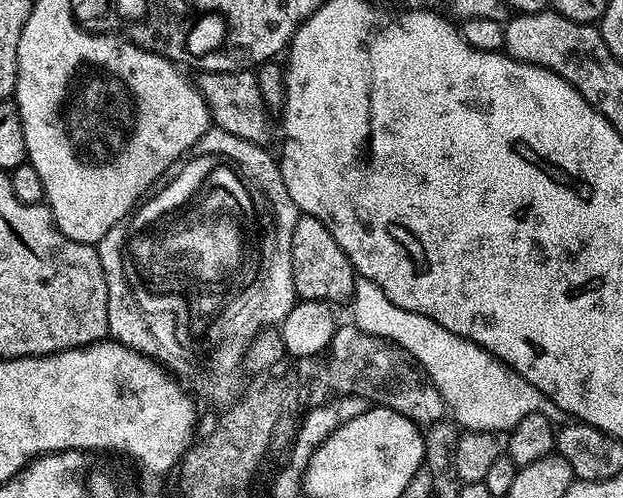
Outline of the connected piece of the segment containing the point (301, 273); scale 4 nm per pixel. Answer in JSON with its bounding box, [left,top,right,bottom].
[290,215,358,306]

